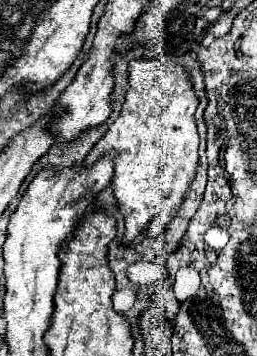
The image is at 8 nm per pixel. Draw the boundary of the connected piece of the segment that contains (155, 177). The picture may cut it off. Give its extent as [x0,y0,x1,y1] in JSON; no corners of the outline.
[84,59,198,243]

